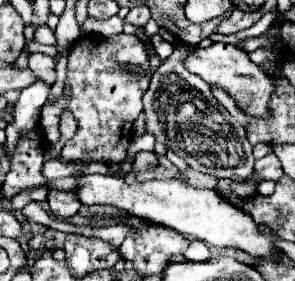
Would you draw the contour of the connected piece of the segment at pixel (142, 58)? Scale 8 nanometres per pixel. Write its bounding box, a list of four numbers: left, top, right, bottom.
[40,34,152,162]

